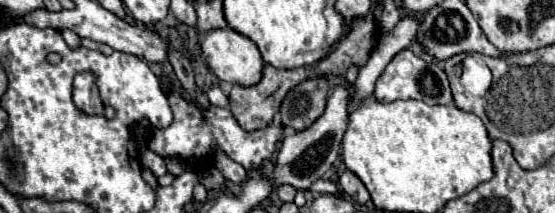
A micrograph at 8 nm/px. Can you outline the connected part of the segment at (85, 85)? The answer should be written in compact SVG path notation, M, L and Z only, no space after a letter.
M82 71L74 79L74 103L76 107L82 107L88 115L104 115L108 119L116 117L116 111L112 107L104 107L100 99L100 91L96 87L96 77L90 71Z

